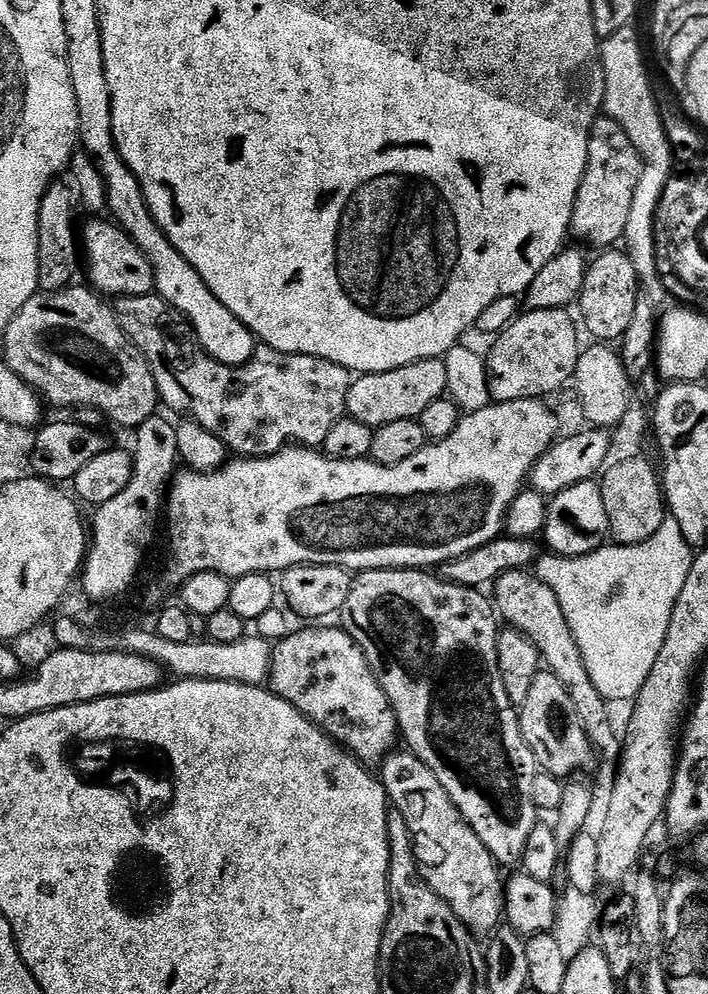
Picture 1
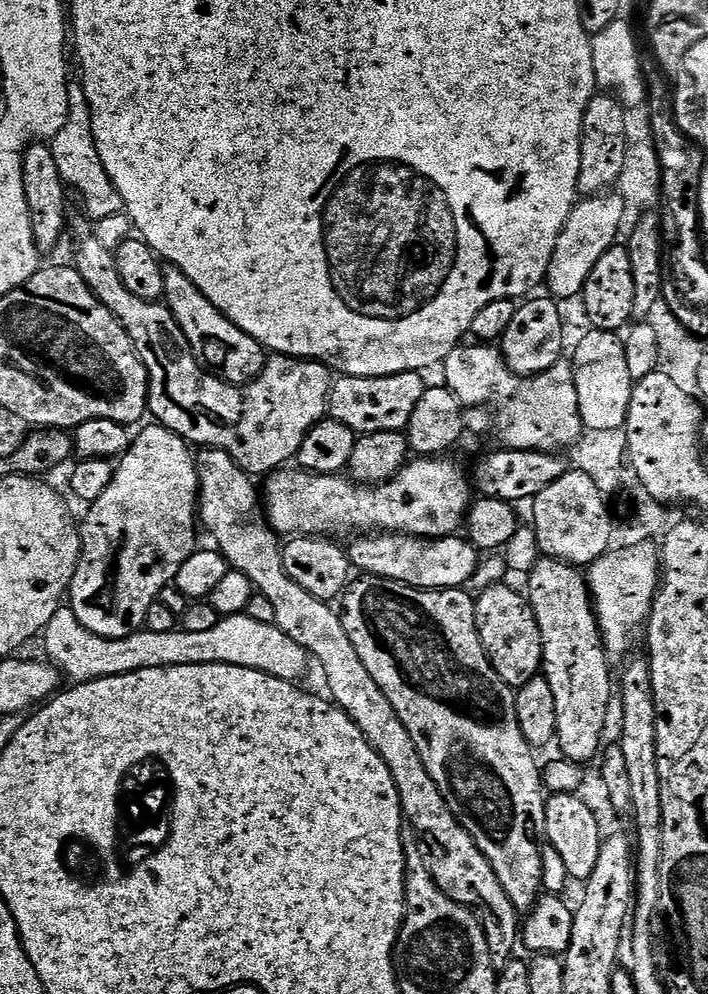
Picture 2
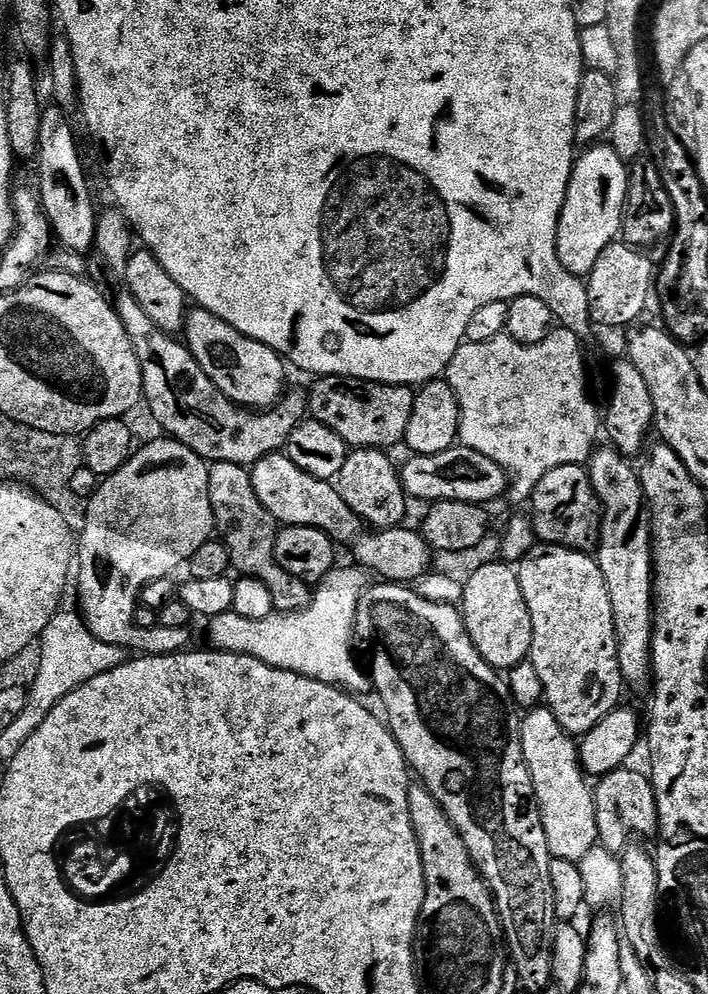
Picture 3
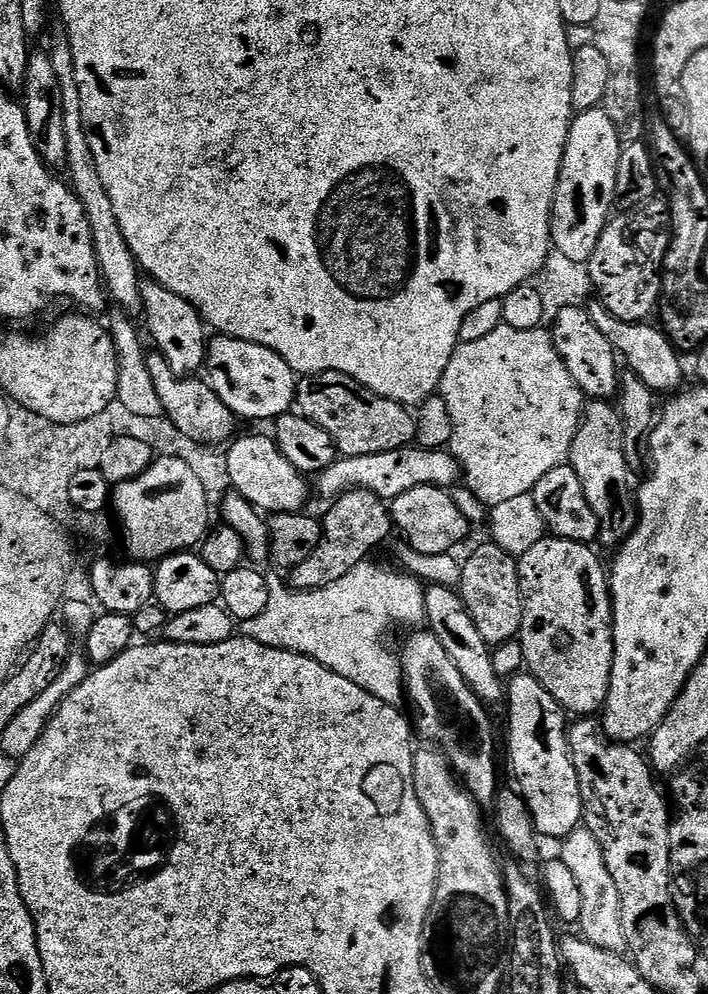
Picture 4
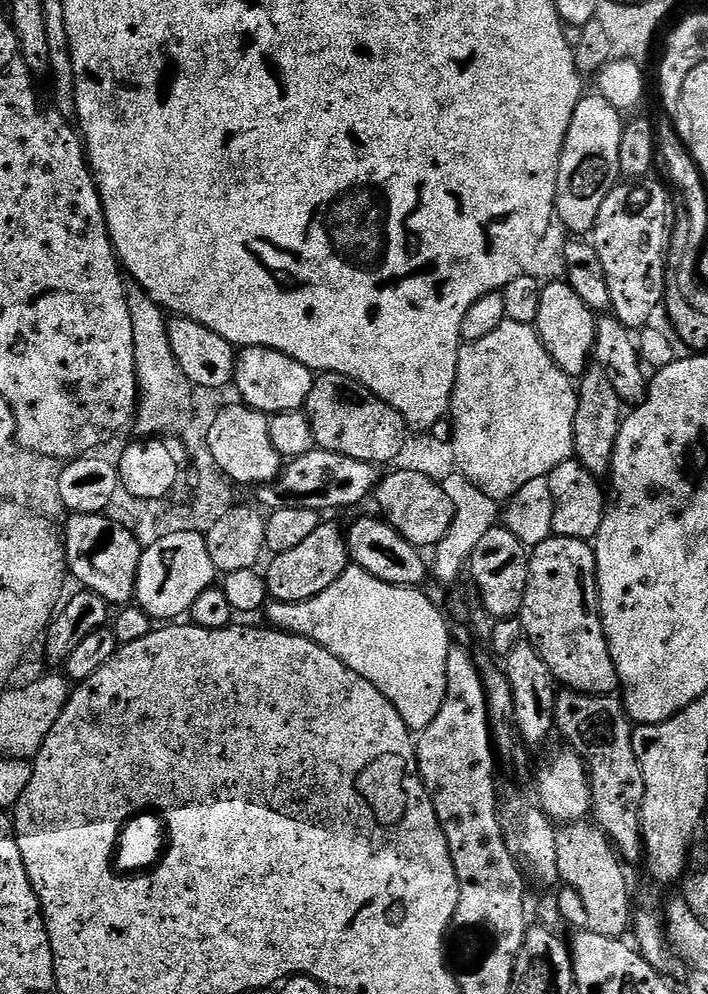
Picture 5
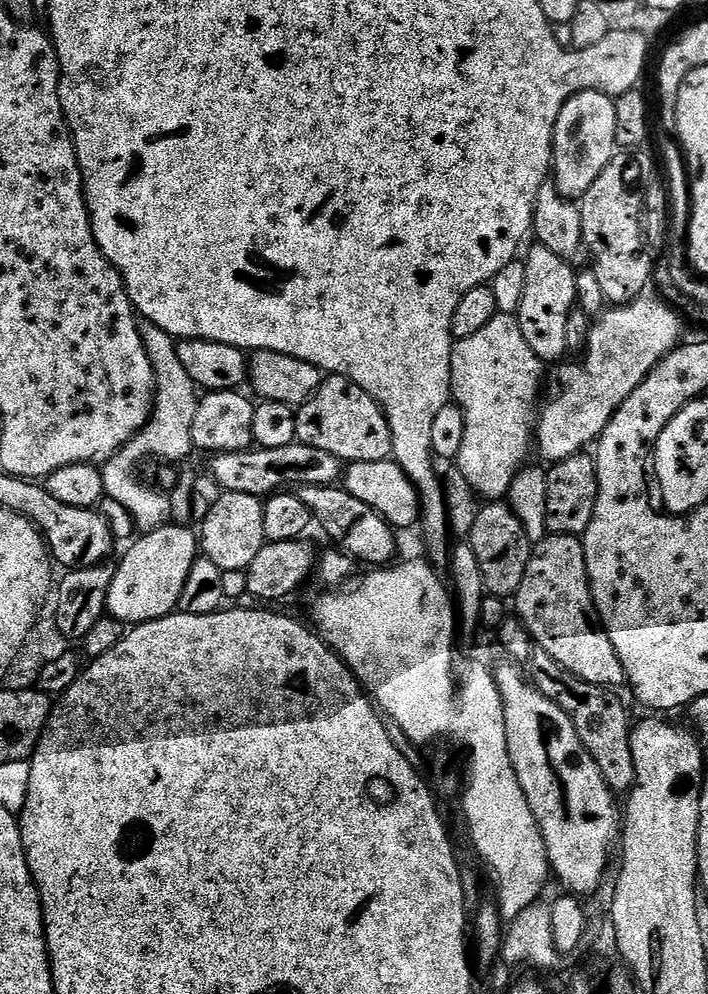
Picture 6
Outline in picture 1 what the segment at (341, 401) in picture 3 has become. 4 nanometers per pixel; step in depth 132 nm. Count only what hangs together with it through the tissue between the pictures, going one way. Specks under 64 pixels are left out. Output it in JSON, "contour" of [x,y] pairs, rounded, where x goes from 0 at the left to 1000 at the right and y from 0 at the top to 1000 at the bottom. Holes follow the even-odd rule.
{"contour":[[[626,361],[592,362],[562,372],[508,376],[499,381],[492,393],[490,418],[527,433],[551,425],[586,423],[607,408],[607,404],[623,401],[633,393],[630,368]]]}

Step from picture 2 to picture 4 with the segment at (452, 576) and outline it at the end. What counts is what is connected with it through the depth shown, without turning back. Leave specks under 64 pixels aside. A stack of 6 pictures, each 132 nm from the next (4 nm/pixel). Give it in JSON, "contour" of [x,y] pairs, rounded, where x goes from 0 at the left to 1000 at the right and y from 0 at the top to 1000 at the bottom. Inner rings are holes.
{"contour":[[[345,439],[321,448],[326,490],[373,517],[422,516],[438,499],[438,487],[395,455],[388,442],[379,439]]]}

